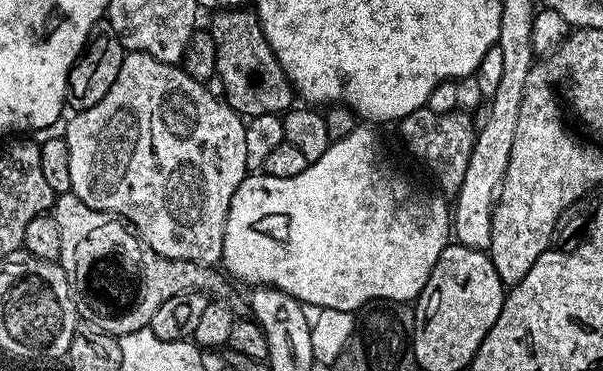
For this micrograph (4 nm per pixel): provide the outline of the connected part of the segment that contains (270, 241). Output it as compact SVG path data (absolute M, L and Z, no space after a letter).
M356 126L353 134L345 134L345 138L333 140L331 145L321 154L321 158L310 161L301 174L293 178L273 178L266 174L248 174L237 186L233 194L233 202L229 206L229 214L225 222L225 238L223 239L222 267L228 273L232 272L239 280L244 280L250 286L266 286L276 288L289 294L300 304L312 304L318 308L332 308L355 314L364 306L380 300L398 300L400 302L418 301L421 290L425 290L425 282L429 282L429 274L433 274L433 266L437 266L437 258L441 258L441 250L452 243L451 213L449 200L438 191L426 192L418 188L407 176L394 172L383 161L383 152L379 149L379 136L371 126Z

